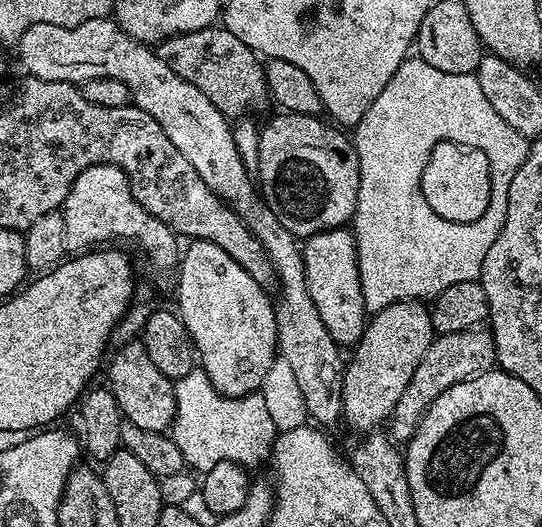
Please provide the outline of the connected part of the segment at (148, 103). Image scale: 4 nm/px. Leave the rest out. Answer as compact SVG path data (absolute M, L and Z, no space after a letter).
M89 19L77 27L57 27L57 23L33 23L17 42L19 61L32 77L46 81L82 83L89 79L121 79L129 87L131 104L145 115L153 115L161 123L161 131L169 135L173 147L189 159L189 164L205 179L215 194L242 216L249 231L265 249L275 272L279 301L274 302L277 323L278 356L290 364L298 388L305 399L308 418L316 426L340 424L343 415L343 370L345 357L341 347L329 335L317 307L309 295L305 279L305 263L300 242L273 215L261 200L249 167L239 158L235 134L228 118L224 117L206 95L201 95L193 83L181 79L172 69L161 63L158 52L141 41L134 41L123 28L111 19Z

